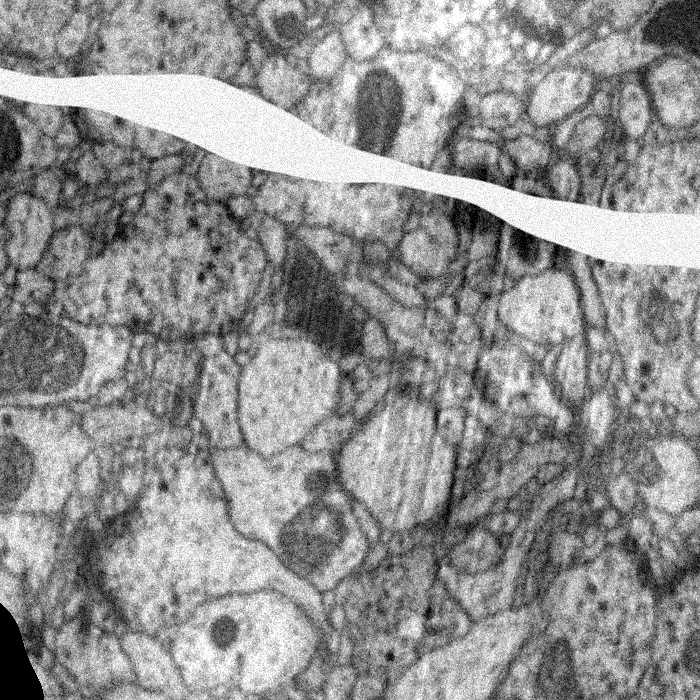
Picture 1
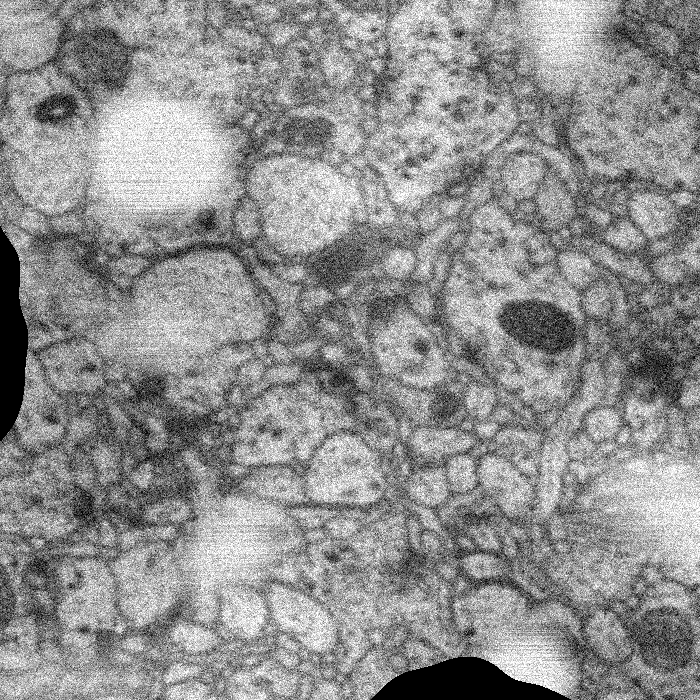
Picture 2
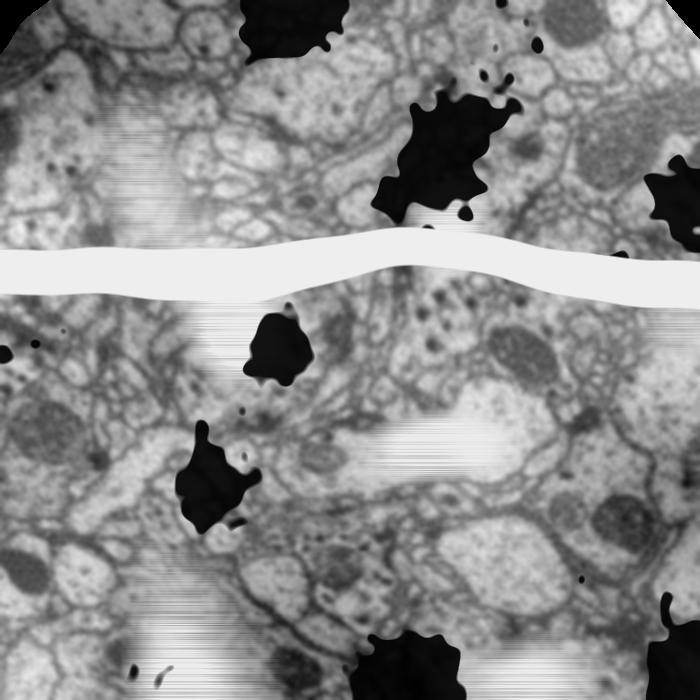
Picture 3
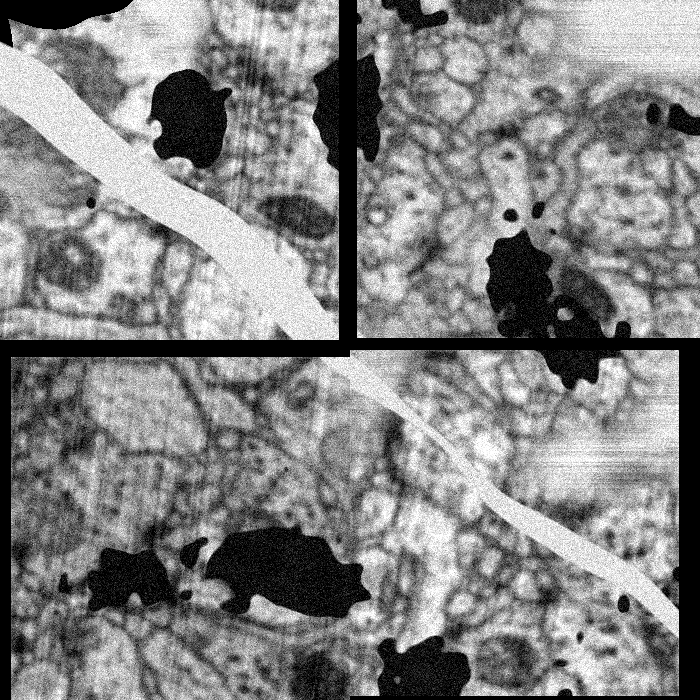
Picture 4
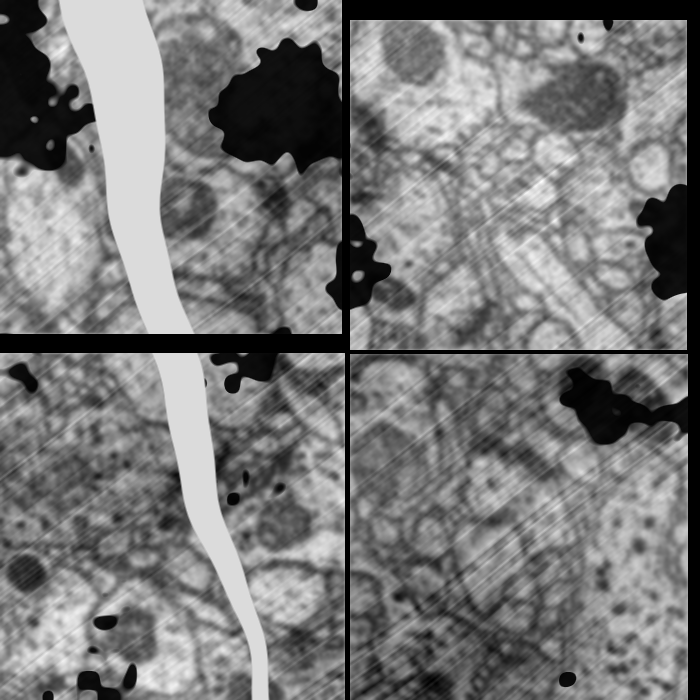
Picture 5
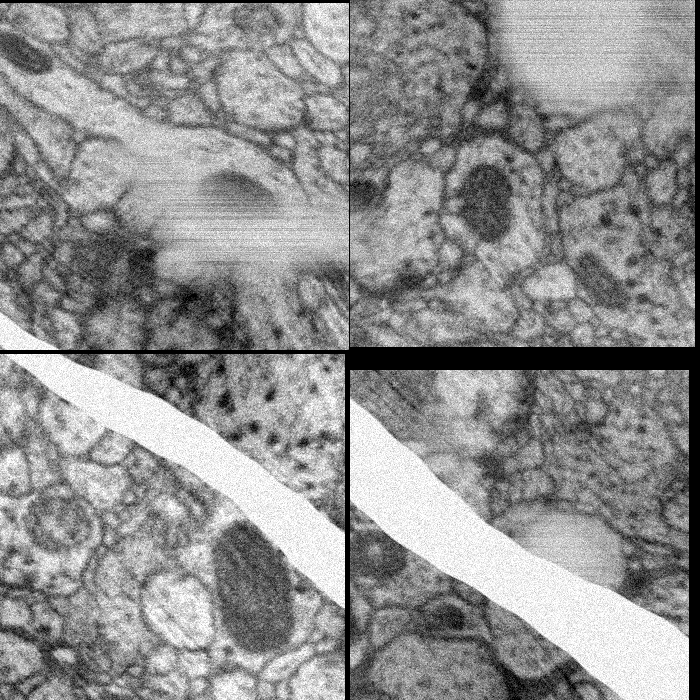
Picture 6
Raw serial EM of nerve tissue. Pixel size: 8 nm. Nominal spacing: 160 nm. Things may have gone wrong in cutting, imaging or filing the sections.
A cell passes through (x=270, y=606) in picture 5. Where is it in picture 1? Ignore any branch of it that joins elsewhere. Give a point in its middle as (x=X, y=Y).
(x=544, y=309)

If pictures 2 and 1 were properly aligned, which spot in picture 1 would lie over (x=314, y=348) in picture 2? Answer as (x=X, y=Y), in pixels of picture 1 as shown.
(x=432, y=344)

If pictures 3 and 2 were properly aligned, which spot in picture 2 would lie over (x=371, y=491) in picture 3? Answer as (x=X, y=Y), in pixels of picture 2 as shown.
(x=355, y=334)

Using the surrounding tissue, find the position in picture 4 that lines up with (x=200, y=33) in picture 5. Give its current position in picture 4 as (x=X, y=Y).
(x=70, y=50)

